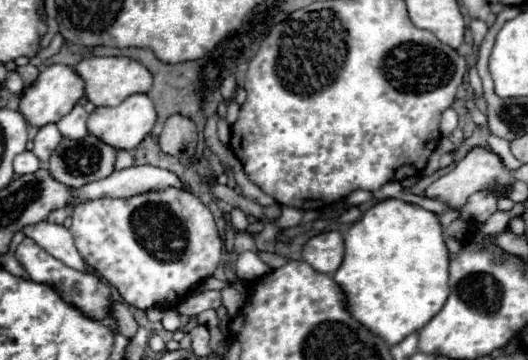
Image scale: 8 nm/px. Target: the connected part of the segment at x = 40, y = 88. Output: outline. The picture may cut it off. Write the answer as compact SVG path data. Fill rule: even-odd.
M50 65L50 67L44 67L42 73L38 75L38 79L22 93L18 111L28 121L28 125L44 127L46 123L58 123L58 119L68 115L72 111L72 107L80 101L82 95L84 95L84 81L76 75L76 71L72 67Z

